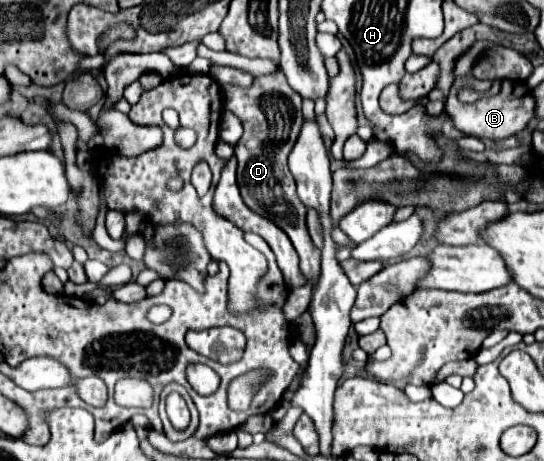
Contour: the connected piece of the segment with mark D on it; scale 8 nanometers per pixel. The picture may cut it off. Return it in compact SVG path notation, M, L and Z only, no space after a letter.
M278 69L268 75L254 77L250 87L240 87L236 83L226 83L220 87L222 103L228 111L232 111L244 125L244 135L234 147L234 155L238 159L238 187L242 199L250 209L274 221L292 241L294 249L300 255L300 269L306 279L318 281L320 269L320 249L316 249L310 241L306 229L306 209L296 195L294 177L288 169L288 155L294 147L300 129L304 125L302 117L302 97L290 89L284 73Z

